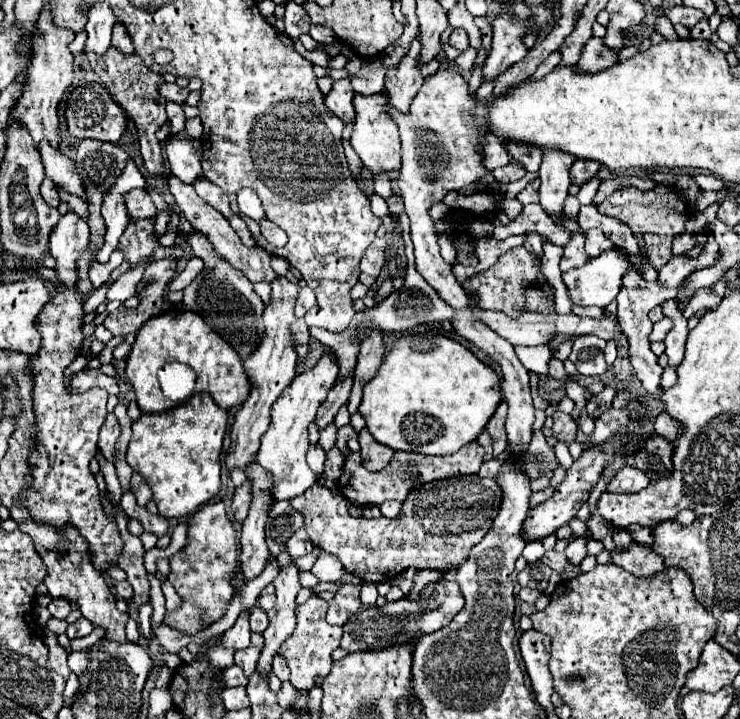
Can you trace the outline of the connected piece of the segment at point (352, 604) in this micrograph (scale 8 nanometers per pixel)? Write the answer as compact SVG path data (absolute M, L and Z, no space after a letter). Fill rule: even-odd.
M341 586L335 598L329 602L327 622L343 626L359 610L359 606L361 606L359 586Z

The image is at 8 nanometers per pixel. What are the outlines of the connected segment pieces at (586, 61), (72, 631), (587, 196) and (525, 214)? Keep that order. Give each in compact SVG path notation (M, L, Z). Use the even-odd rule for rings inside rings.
M591 38L589 44L581 50L581 58L575 64L577 72L601 72L619 62L619 50L613 50L603 44L601 38Z
M79 618L77 622L69 624L69 628L67 628L67 638L69 638L69 640L73 640L73 638L83 638L83 636L91 634L91 630L93 630L93 624L89 624L89 620L85 620L85 618Z
M593 176L593 180L589 180L587 184L583 184L581 190L579 190L579 194L577 194L579 202L581 202L581 204L591 204L591 200L595 198L595 192L597 192L599 184L601 184L599 176Z
M539 204L523 206L523 212L507 228L511 228L511 234L523 234L527 230L533 230L557 246L565 246L571 236L569 230L557 228L557 224L549 220L549 214Z

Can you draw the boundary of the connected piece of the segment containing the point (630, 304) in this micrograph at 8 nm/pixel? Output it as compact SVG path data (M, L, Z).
M709 234L707 242L703 244L703 248L701 248L701 252L699 252L697 258L675 256L675 260L669 260L659 270L659 280L657 282L645 282L635 268L629 268L629 272L625 272L625 276L623 276L623 286L625 288L621 288L621 292L617 296L617 302L619 302L617 320L621 324L621 332L627 336L627 342L629 342L629 360L631 360L631 366L633 366L637 378L641 380L643 388L649 394L657 394L661 390L659 388L659 380L661 380L661 372L663 372L663 368L657 364L657 356L649 348L649 344L651 344L649 342L649 334L653 330L653 322L647 318L649 310L653 310L655 306L663 304L665 300L673 300L677 296L677 290L679 290L679 286L681 286L681 282L685 278L689 278L693 272L697 272L701 268L709 268L709 266L717 264L719 258L721 258L721 254L719 254L717 242L713 240L713 234Z

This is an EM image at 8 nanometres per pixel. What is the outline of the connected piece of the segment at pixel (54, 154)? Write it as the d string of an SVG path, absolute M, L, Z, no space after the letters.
M41 144L41 158L49 180L53 180L65 192L85 200L85 186L81 184L81 178L75 170L75 162L71 158L67 158L61 150L51 148L49 144Z

